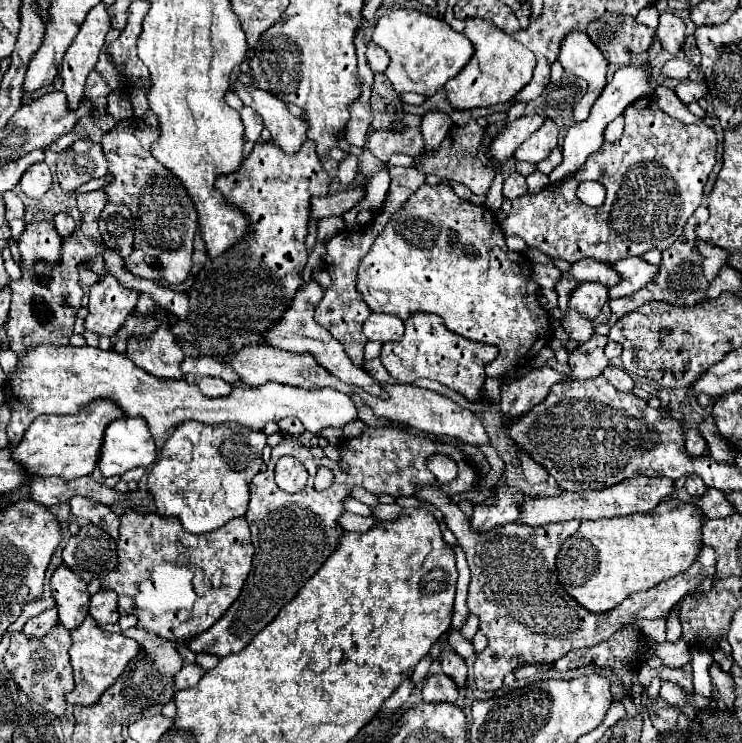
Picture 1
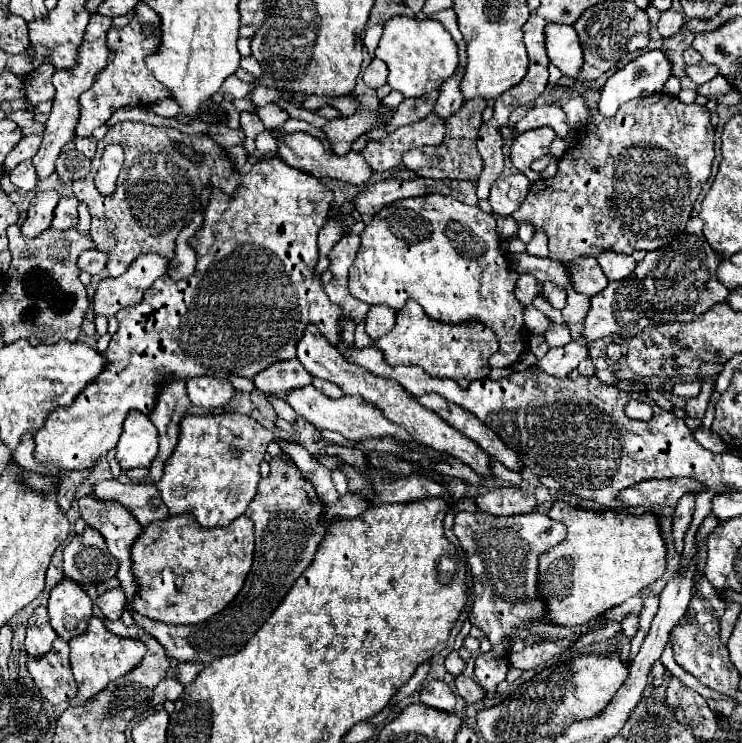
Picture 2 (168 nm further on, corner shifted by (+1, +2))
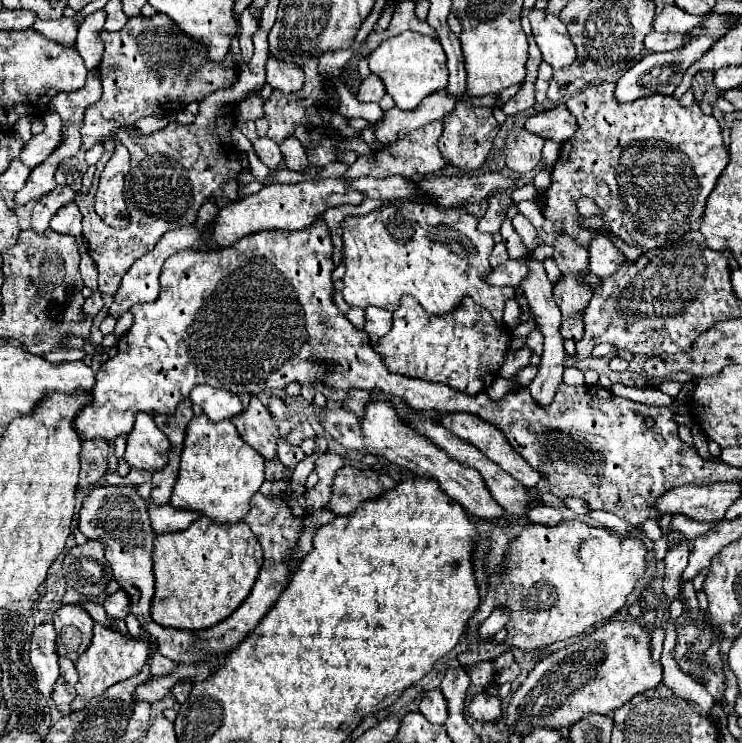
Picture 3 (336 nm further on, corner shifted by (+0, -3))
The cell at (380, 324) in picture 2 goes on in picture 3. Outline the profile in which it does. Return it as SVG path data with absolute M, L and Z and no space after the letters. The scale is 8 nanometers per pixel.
M375 306L365 308L365 332L371 334L373 338L381 338L391 330L391 312L389 310L381 310Z

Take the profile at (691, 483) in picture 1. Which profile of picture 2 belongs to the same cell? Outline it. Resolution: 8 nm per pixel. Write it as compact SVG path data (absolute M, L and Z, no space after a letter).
M688 493L688 495L684 495L684 497L678 501L678 505L676 505L672 535L674 535L674 543L676 543L676 549L678 549L678 551L682 551L682 547L684 547L684 533L686 533L690 521L692 521L696 497L698 497L698 493Z

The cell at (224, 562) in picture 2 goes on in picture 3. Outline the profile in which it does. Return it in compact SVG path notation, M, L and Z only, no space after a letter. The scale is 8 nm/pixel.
M201 516L183 532L155 536L153 564L153 620L177 630L205 630L225 620L241 606L261 570L263 552L245 522L229 526Z

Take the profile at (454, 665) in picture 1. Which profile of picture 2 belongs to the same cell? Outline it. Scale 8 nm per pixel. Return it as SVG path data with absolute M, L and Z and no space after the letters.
M460 673L460 675L456 675L456 677L454 677L454 685L456 685L458 695L460 695L468 705L484 697L482 687L480 687L472 677L466 677L464 673Z

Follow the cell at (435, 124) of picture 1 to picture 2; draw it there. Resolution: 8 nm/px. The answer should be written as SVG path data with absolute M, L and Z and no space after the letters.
M452 75L452 77L442 85L440 97L438 97L436 107L434 107L434 113L436 113L442 121L446 121L452 113L456 113L456 111L462 107L462 103L464 103L464 97L462 97L462 93L460 93L460 89L458 89L460 79L462 79L462 75Z

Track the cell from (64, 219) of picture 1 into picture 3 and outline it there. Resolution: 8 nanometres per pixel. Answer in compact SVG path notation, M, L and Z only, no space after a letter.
M71 202L69 206L63 206L53 216L49 226L51 226L51 230L55 230L59 234L69 234L69 236L79 238L81 236L81 212L79 212L77 204Z

